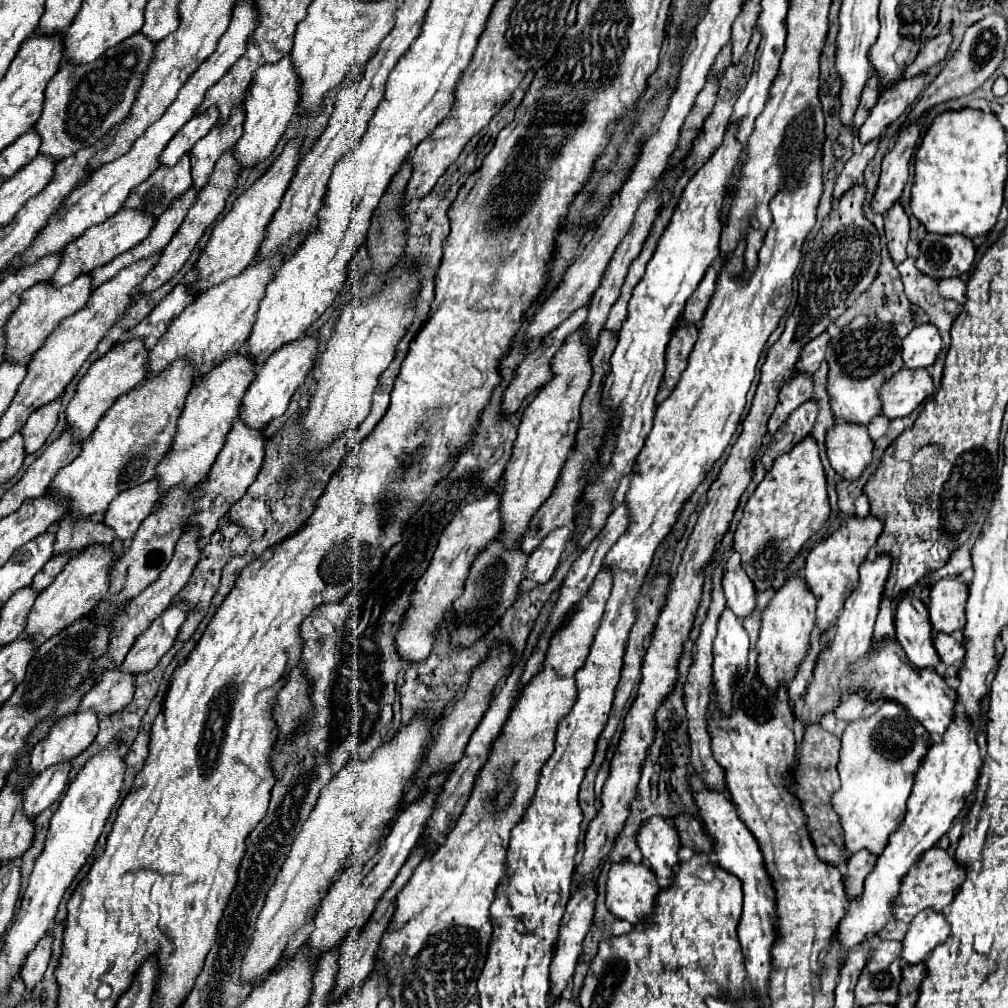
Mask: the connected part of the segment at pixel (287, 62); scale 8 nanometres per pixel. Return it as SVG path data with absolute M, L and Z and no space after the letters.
M287 55L277 63L261 65L253 75L253 83L249 87L247 101L243 101L243 103L245 103L247 115L245 115L245 123L243 123L243 135L235 145L235 157L243 169L249 169L255 163L263 161L267 155L271 155L271 151L275 149L283 131L287 129L287 123L297 113L299 77L295 77L295 65L291 65L291 57Z

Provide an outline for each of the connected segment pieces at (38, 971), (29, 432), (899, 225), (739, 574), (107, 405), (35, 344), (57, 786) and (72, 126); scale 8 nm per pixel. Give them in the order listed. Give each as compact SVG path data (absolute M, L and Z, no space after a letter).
M47 933L39 945L27 955L25 963L23 963L23 969L21 969L21 977L27 985L27 989L35 989L47 969L47 963L49 963L49 957L51 957L51 945L53 945L53 937L51 933Z
M61 397L43 405L43 409L35 409L35 413L31 413L27 425L21 429L25 437L25 453L35 453L47 441L59 421L59 409Z
M899 201L885 213L885 237L893 261L901 263L907 257L905 249L909 241L909 217Z
M733 553L731 561L727 561L727 569L723 575L723 591L727 597L727 607L739 619L745 619L755 611L757 589L747 577L747 573L743 573L739 553Z
M125 341L117 343L111 351L107 351L103 357L91 363L87 375L81 379L75 397L71 399L67 407L67 427L75 429L77 439L87 439L93 431L95 425L99 425L99 417L111 409L111 405L129 389L137 387L141 381L147 377L147 357L149 351L143 349L143 341Z
M85 273L65 287L55 287L51 281L43 281L43 285L33 285L31 289L27 289L27 293L23 293L23 303L11 315L3 329L3 333L7 335L7 359L27 363L35 349L39 349L39 345L43 345L43 341L51 335L55 325L59 325L59 321L75 315L77 309L83 309L83 305L87 305L91 293L91 275Z
M61 761L59 765L51 765L45 773L39 773L29 789L25 791L23 809L29 817L37 817L43 809L55 803L55 799L67 789L71 773L71 761Z
M135 33L119 45L107 49L103 57L87 65L65 63L45 89L45 103L35 129L41 133L43 155L65 159L83 147L97 143L113 125L129 115L135 101L135 89L155 57L155 41L147 41L143 33Z

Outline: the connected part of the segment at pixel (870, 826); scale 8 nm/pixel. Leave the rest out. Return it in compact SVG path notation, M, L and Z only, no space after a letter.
M887 699L869 703L863 715L857 721L851 721L843 731L841 761L837 767L841 775L841 789L833 795L831 803L841 817L849 855L855 853L847 861L845 889L849 897L859 897L865 877L875 867L875 855L883 853L887 837L899 827L899 821L903 821L903 813L907 813L907 797L911 795L913 773L919 767L919 761L927 755L929 747L931 735L923 729L923 725L919 725L919 721L915 721L903 705L893 705L893 701Z

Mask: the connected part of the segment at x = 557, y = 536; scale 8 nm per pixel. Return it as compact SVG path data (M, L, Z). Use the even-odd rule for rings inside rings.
M569 527L551 531L543 539L539 549L535 549L535 553L529 555L529 559L527 559L527 579L537 581L539 585L547 583L553 577L555 569L559 567L561 553L565 551L569 539L571 539L571 529Z

